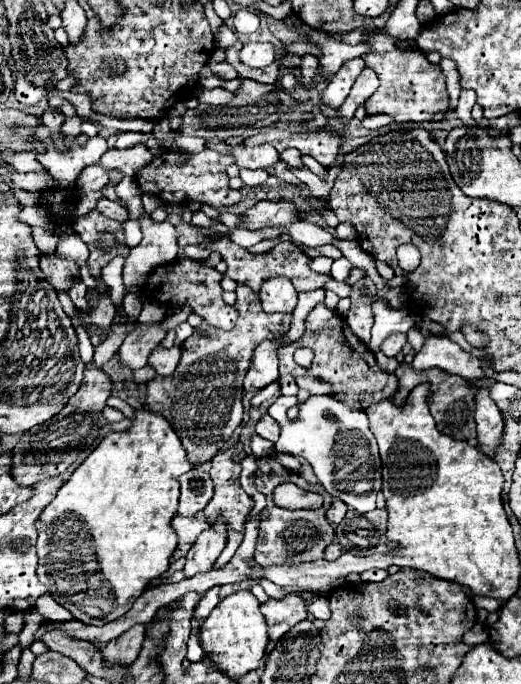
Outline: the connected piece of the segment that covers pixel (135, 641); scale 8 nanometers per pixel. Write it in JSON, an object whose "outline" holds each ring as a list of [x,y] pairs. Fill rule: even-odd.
{"outline":[[[138,623],[138,625],[130,627],[128,631],[124,631],[114,641],[108,641],[108,645],[102,651],[104,659],[110,663],[130,665],[140,653],[140,647],[144,643],[144,635],[146,635],[146,625]]]}

